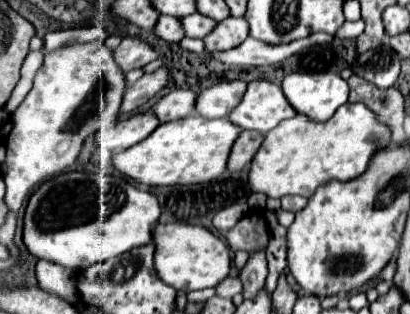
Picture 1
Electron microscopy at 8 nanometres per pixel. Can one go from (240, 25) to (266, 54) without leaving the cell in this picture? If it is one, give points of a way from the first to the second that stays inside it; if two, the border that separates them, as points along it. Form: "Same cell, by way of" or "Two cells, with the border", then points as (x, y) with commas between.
Two cells, with the border (209, 53), (230, 51), (235, 47), (239, 47), (239, 45), (243, 44), (244, 40), (247, 40), (250, 36)

